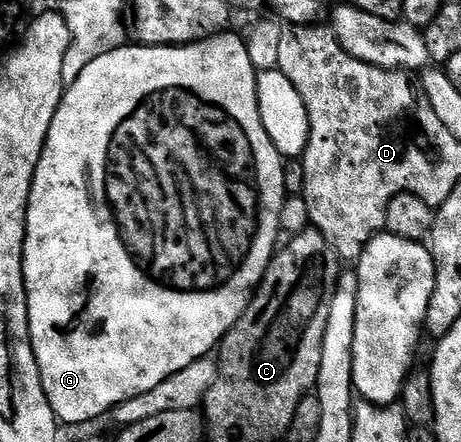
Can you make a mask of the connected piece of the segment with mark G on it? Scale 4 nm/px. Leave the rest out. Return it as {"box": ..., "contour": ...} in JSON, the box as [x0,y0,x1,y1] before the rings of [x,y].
{"box":[22,30,287,425],"contour":[[[223,30],[215,35],[207,36],[205,40],[195,40],[192,44],[130,47],[123,46],[108,54],[95,55],[79,70],[78,77],[71,84],[69,81],[68,87],[63,91],[60,106],[52,118],[52,126],[48,130],[48,138],[42,147],[40,162],[34,171],[30,197],[26,203],[26,237],[22,242],[22,269],[26,279],[30,345],[38,363],[44,394],[52,406],[55,417],[63,425],[86,424],[89,420],[100,419],[101,416],[103,419],[110,409],[115,408],[120,402],[124,402],[128,398],[136,398],[136,394],[144,394],[148,390],[152,390],[152,386],[160,386],[160,382],[164,382],[164,378],[176,374],[176,370],[184,370],[184,366],[192,366],[194,360],[209,357],[221,345],[222,339],[233,328],[234,323],[246,313],[246,307],[251,302],[252,293],[262,283],[266,267],[274,258],[276,245],[279,243],[278,236],[280,237],[280,206],[287,198],[286,187],[284,186],[284,158],[278,153],[276,146],[272,146],[272,138],[268,138],[268,130],[264,130],[264,122],[260,122],[258,72],[252,66],[252,58],[248,58],[246,41],[241,35],[233,36],[230,30]]]}

